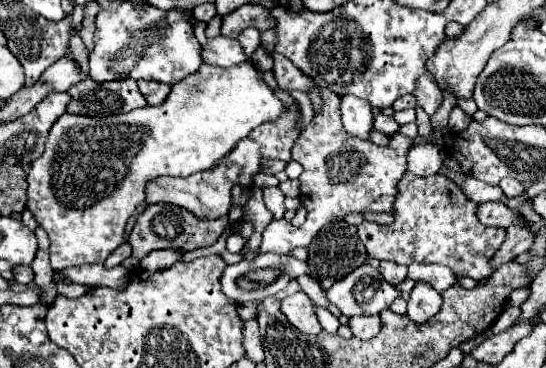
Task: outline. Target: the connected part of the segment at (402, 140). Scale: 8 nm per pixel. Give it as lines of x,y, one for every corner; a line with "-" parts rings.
323,90
321,96
323,96
321,114
317,114
313,118
311,126
301,130
301,134
293,146
293,160
297,160
303,166
303,174
299,176
299,184
301,184
301,202
307,210
307,222
303,226
295,227
284,218
272,221
263,230
263,242
259,246
259,254
263,254
263,252
287,254
289,250
293,250
297,246
307,246
311,242
311,238
325,224
329,224
333,220
341,220
349,212
361,212
361,214
363,212
393,212
393,196
397,194
397,180
401,180
401,176
407,170
407,152
413,146
413,140
403,134
397,134
391,138
389,146
375,146
369,140
361,140
357,136
351,136
349,132
345,132
345,128
341,124
341,112
339,112
341,96
331,90
327,90
327,92

